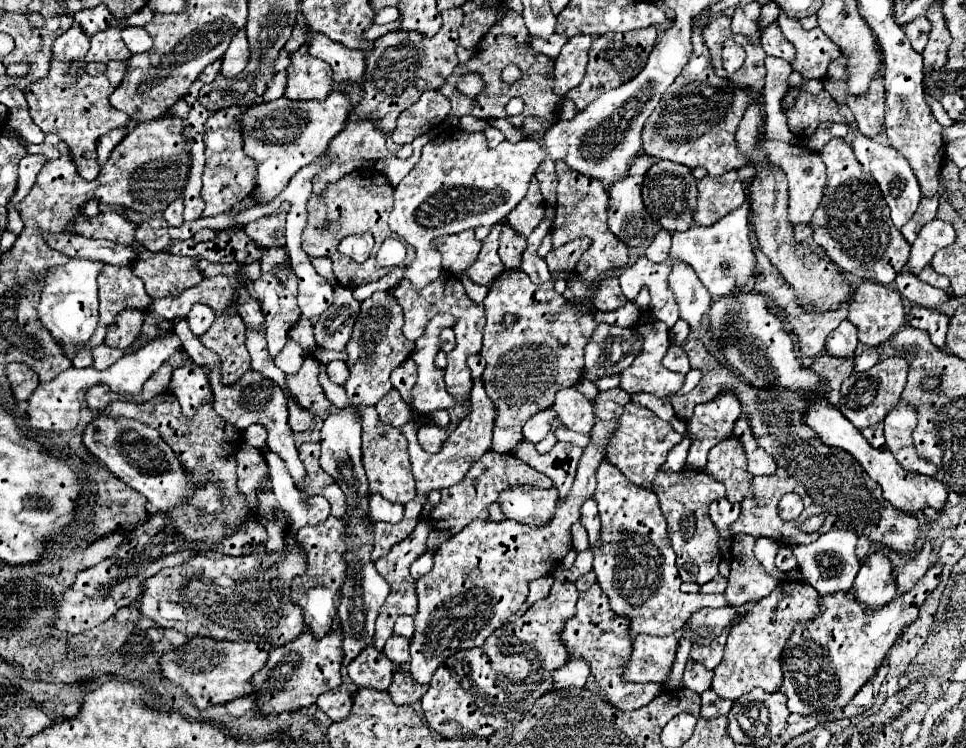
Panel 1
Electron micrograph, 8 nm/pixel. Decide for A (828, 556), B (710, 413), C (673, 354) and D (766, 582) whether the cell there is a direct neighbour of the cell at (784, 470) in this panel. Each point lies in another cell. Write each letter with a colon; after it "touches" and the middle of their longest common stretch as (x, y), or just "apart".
A: touches (824, 533)
B: touches (715, 398)
C: touches (687, 357)
D: touches (745, 534)

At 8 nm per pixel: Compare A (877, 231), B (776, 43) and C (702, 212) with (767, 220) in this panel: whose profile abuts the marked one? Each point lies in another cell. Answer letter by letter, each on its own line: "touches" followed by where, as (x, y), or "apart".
A: touches (838, 266)
B: touches (762, 48)
C: touches (745, 192)

